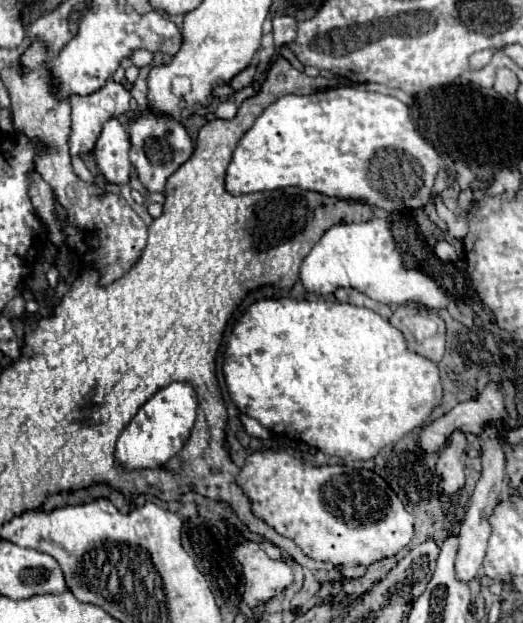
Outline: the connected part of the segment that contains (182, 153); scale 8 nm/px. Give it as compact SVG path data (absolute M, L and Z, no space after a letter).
M143 110L131 124L129 124L129 140L131 140L131 150L129 150L129 158L131 164L141 180L141 184L149 190L149 192L163 192L167 178L183 164L189 160L191 152L193 152L193 142L189 138L189 134L185 132L183 124L155 114L151 110Z

